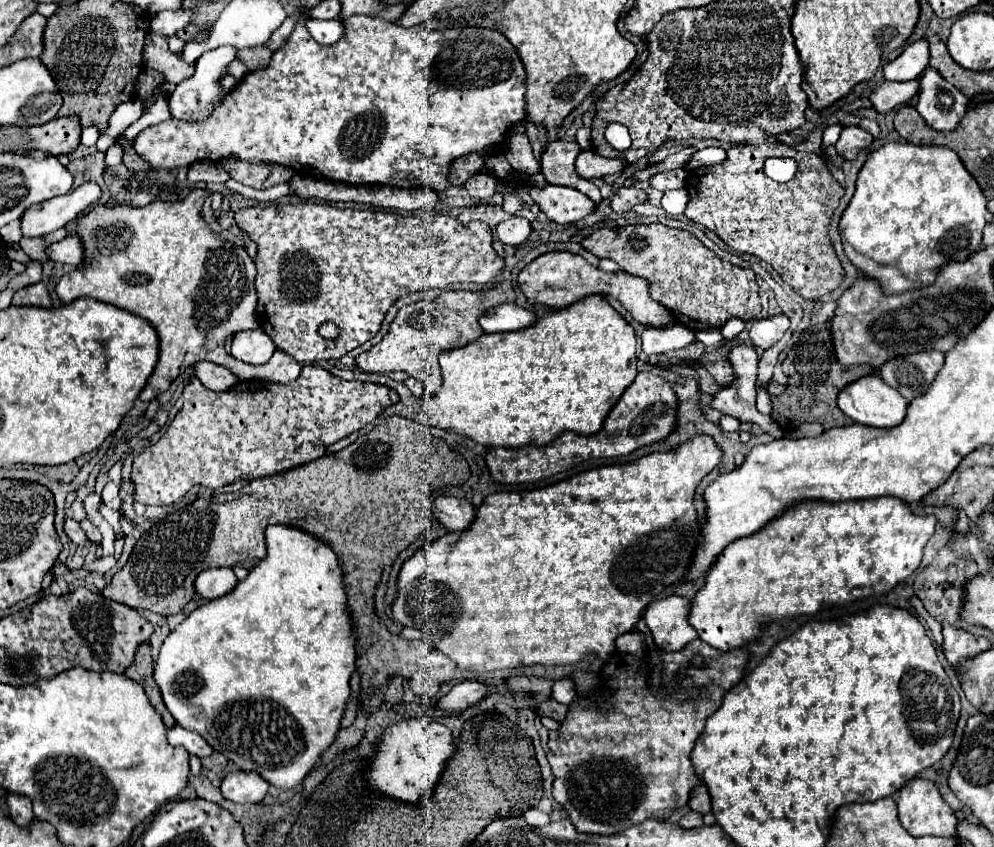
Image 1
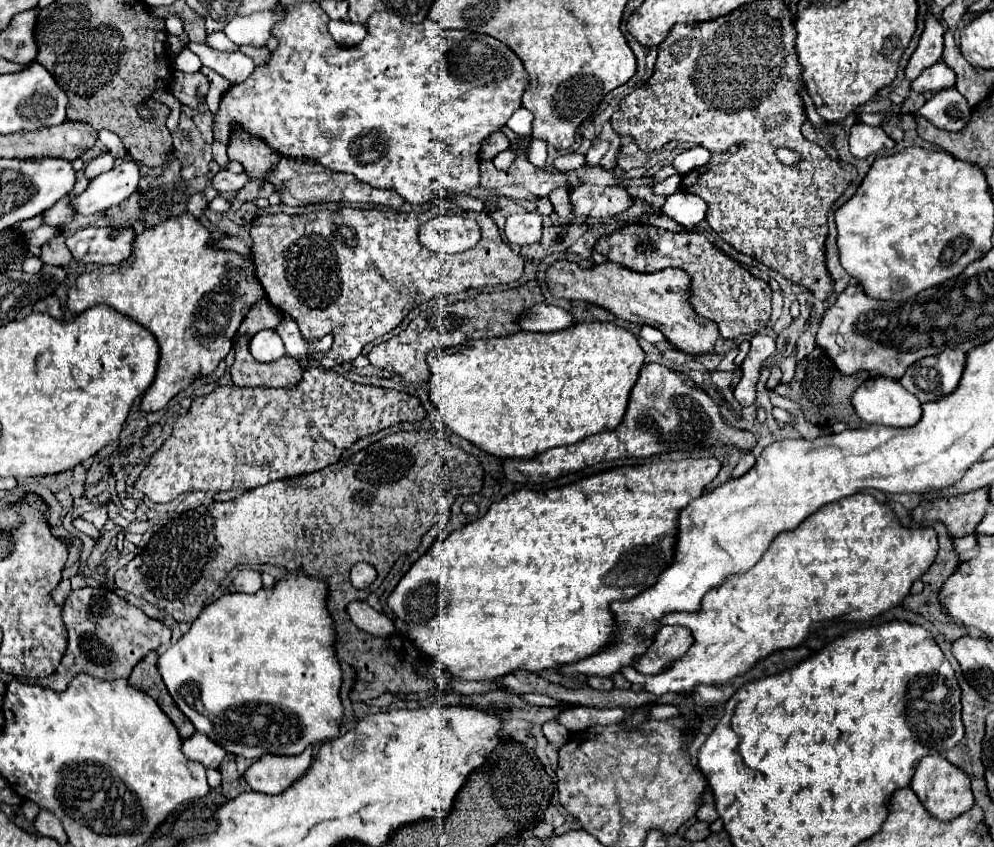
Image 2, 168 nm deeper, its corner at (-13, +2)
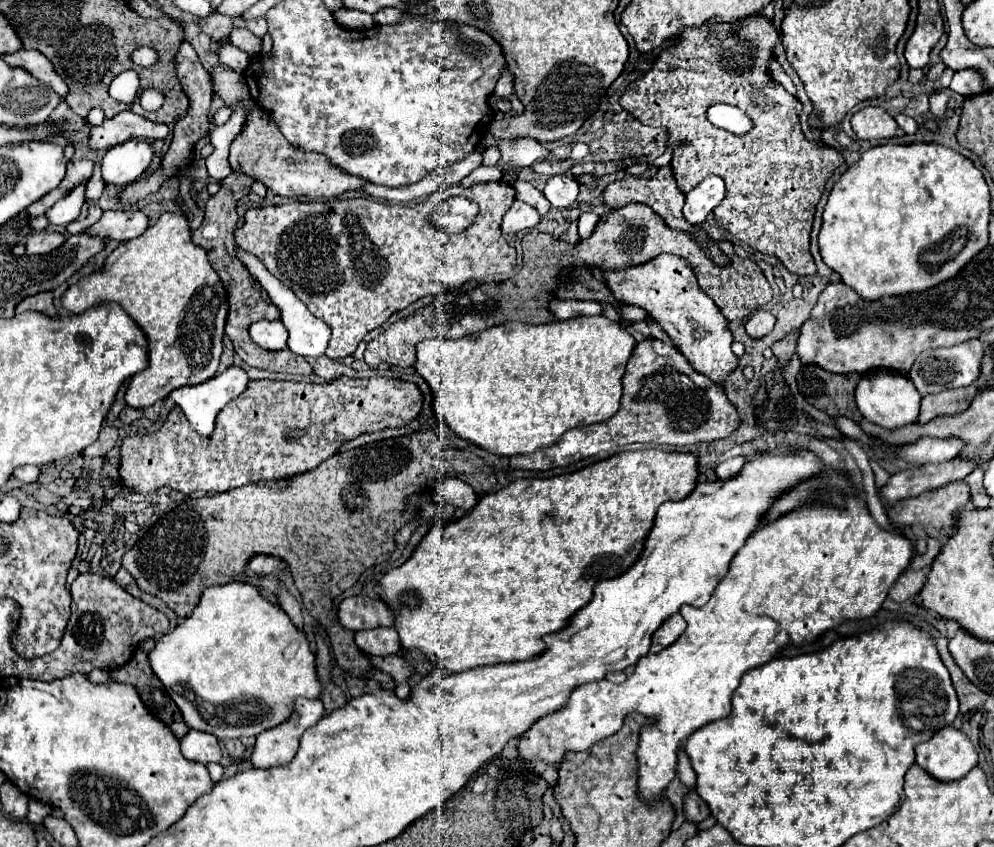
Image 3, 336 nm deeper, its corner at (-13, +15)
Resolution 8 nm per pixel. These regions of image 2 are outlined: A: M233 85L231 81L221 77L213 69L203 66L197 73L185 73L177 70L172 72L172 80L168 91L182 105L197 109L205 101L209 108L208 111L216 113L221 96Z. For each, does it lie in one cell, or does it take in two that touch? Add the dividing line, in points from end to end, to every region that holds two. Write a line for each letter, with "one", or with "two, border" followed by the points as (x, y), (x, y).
A: two, border (200, 70), (208, 81), (205, 100)

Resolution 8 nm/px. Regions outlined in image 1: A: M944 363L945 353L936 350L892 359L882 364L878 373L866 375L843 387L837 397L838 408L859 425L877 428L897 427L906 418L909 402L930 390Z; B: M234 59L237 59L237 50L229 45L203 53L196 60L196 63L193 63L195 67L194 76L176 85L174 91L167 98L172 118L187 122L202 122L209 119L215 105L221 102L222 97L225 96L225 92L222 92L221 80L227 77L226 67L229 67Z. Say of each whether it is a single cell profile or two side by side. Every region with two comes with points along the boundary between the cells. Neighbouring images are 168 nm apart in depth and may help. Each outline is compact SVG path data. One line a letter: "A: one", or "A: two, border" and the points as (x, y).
A: two, border (878, 373), (883, 380), (909, 401)
B: one

